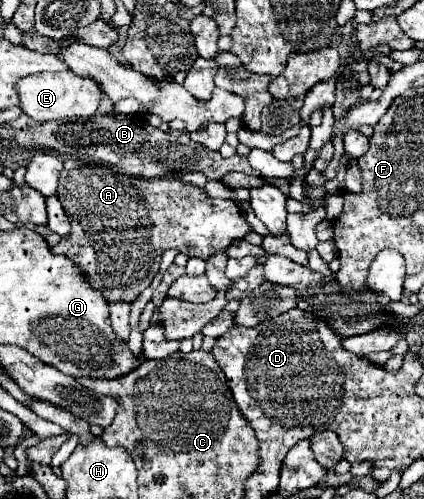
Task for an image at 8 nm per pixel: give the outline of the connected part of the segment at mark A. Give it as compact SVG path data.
M77 156L65 160L57 198L71 220L71 232L53 246L51 252L65 254L73 264L83 268L83 276L93 288L101 290L107 302L133 302L151 284L153 276L159 272L163 252L171 246L179 246L187 256L207 260L213 252L225 252L235 240L253 232L253 226L245 220L245 214L233 200L209 198L201 188L171 178L137 180L137 176L121 176L117 168L105 168L105 164L81 164Z

